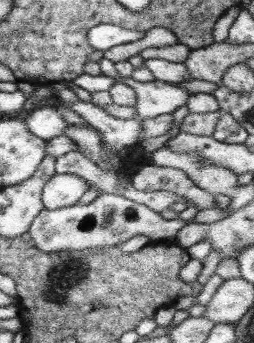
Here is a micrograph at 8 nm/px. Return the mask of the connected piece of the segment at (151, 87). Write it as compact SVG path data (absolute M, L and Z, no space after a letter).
M102 57L98 61L100 71L116 82L122 82L134 89L137 96L137 104L134 105L138 119L155 118L166 113L173 113L187 104L191 93L182 86L169 84L165 81L154 80L142 83L132 77L124 77L116 71L114 62Z

